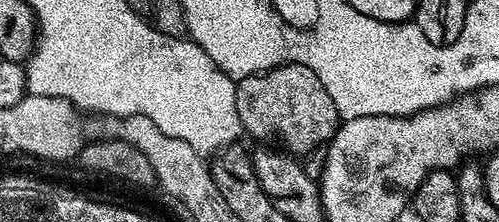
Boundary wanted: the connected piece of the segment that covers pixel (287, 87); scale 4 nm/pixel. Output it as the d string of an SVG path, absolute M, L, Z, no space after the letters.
M281 65L251 77L241 78L236 84L236 106L240 123L247 134L266 137L275 133L291 154L306 153L309 149L325 146L334 138L340 118L332 95L324 91L324 83L303 65Z

